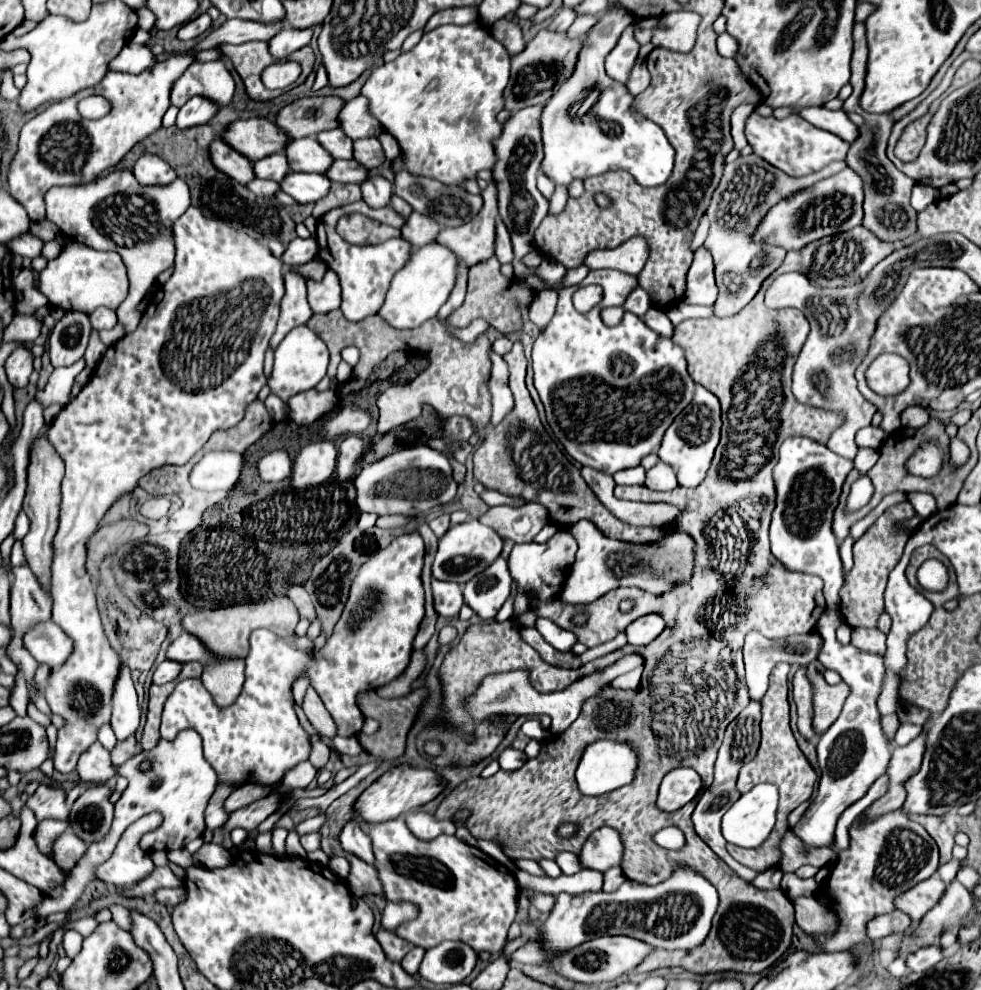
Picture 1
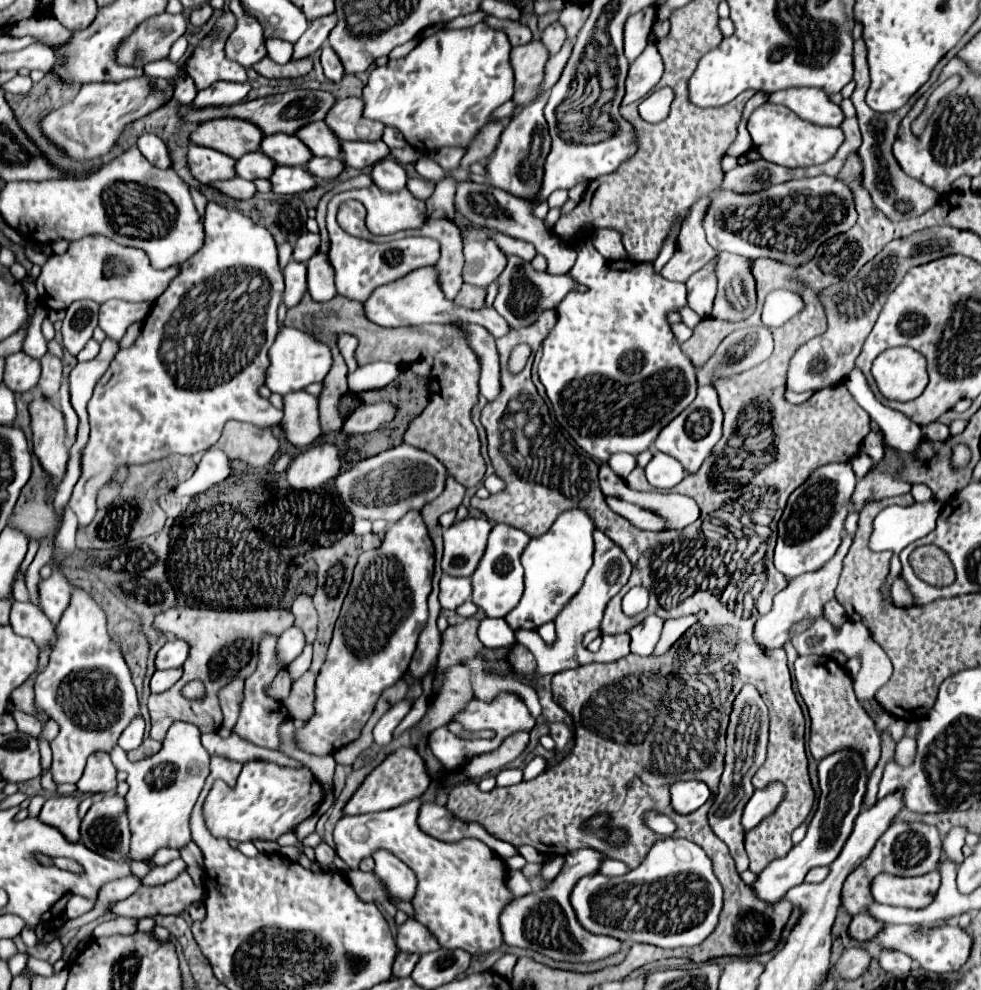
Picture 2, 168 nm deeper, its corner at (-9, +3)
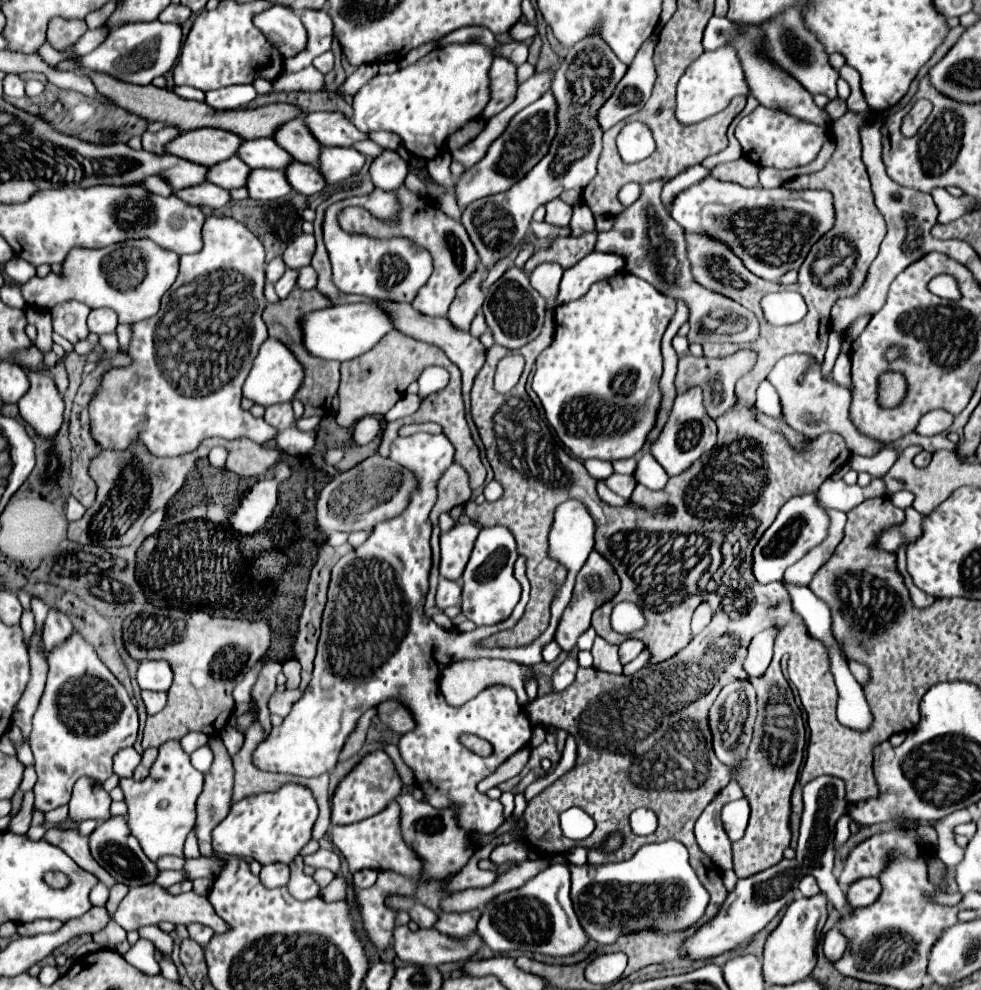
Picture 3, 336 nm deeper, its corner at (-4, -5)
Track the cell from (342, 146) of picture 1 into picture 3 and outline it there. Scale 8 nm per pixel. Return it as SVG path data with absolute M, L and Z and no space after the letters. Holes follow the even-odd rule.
M293 118L285 122L281 128L277 128L277 132L273 134L273 140L281 148L285 148L285 152L289 152L293 160L317 166L321 146L317 140L313 140L311 132L303 124L303 118Z

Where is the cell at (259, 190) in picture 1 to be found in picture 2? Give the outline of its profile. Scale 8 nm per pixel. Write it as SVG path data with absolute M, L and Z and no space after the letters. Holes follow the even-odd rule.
M232 178L232 180L224 180L224 182L216 182L216 184L212 184L214 188L218 188L220 192L224 192L224 194L228 194L228 196L232 196L232 198L252 198L258 190L256 190L256 186L254 186L254 182L250 182L250 180L242 180L242 178Z

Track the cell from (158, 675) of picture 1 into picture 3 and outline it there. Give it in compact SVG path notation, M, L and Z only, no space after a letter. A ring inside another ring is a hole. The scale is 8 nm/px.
M143 690L143 692L141 692L141 698L143 698L143 702L145 702L147 716L157 714L157 712L159 712L159 710L163 710L163 706L167 704L167 694L165 694L165 692L151 692L151 690Z

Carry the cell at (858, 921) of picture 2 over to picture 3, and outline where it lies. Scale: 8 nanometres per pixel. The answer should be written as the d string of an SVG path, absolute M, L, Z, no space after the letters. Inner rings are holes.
M831 928L823 938L823 952L829 962L835 962L845 952L845 936L839 932L839 928Z

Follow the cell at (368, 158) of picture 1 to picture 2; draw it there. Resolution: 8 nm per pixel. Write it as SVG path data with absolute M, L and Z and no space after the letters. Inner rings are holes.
M366 140L342 142L344 164L352 166L352 168L374 166L376 162L384 160L388 154L390 154L390 150L382 140L376 140L376 142L366 142Z

